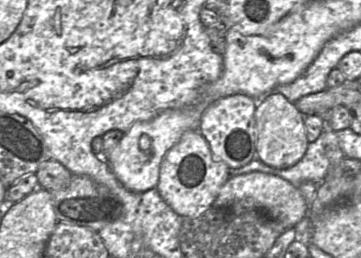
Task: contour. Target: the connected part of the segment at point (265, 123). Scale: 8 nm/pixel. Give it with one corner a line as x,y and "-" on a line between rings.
280,92
264,95
257,102
256,152
259,160
276,169
286,169
299,162
305,155
309,141
304,125
304,115

